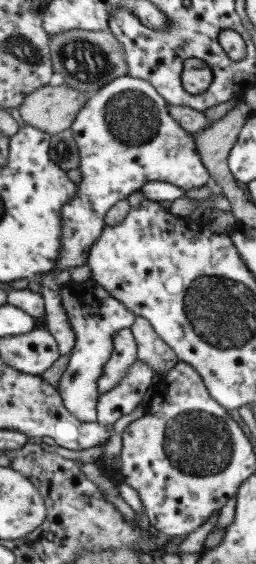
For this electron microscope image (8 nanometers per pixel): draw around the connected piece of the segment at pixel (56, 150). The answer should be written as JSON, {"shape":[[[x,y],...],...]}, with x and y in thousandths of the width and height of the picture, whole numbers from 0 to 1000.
{"shape":[[[250,230],[219,241],[195,241],[195,252],[188,252],[188,280],[250,305],[273,305],[273,301],[313,301],[313,270],[305,270],[305,259],[281,245],[281,234],[273,230]]]}

